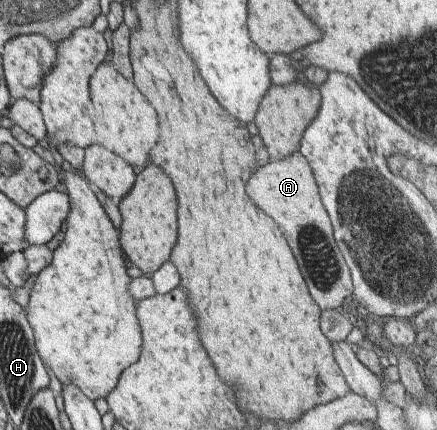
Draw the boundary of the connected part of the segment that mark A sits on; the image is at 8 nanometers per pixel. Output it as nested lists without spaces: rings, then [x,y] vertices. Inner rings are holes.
[[[295,152],[287,159],[263,165],[251,175],[245,191],[251,201],[271,215],[279,225],[320,311],[342,310],[345,299],[353,293],[353,281],[338,245],[329,243],[329,233],[333,233],[331,221],[319,199],[319,187],[306,157],[301,152]],[[299,239],[303,239],[301,245]]]

